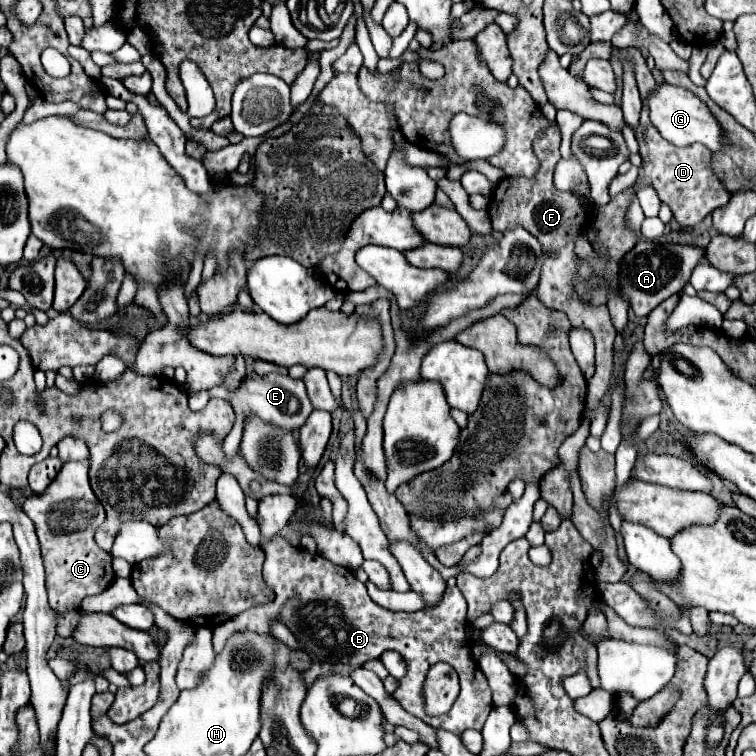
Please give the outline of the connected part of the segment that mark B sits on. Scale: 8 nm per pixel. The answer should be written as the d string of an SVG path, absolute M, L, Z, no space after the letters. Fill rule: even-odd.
M281 535L273 536L270 540L261 538L260 543L262 551L266 553L264 581L274 591L274 599L268 605L248 609L236 619L218 625L214 629L216 653L222 651L226 639L232 635L232 629L252 629L266 633L270 631L270 619L276 617L294 633L294 637L302 643L302 649L312 659L312 665L302 671L304 685L310 687L318 677L348 677L366 661L378 659L386 649L394 649L406 657L408 673L393 695L408 713L420 717L432 727L440 727L456 735L466 729L480 731L484 727L484 721L492 711L492 697L484 673L470 655L466 599L458 587L446 591L444 601L436 607L412 613L388 611L368 597L366 585L358 581L350 569L334 565L320 555L312 555L302 547L292 547ZM438 661L450 663L460 675L460 699L456 699L447 714L432 717L424 711L424 699L420 691L428 669Z

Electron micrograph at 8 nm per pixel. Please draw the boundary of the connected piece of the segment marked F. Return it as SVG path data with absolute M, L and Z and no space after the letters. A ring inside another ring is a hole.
M548 127L540 137L534 139L534 153L540 159L540 169L534 177L505 177L500 181L500 185L494 191L492 203L488 207L488 215L492 219L494 231L506 231L510 227L522 225L530 235L534 235L542 251L550 257L544 261L544 271L540 271L540 283L536 287L538 299L548 307L548 309L558 309L564 311L572 323L572 327L588 329L594 337L596 345L596 373L588 381L588 413L586 421L590 423L594 419L594 411L606 393L610 379L614 375L614 363L612 363L612 345L616 331L610 323L610 315L606 307L584 307L584 303L576 297L572 289L572 273L576 267L576 255L574 255L574 239L576 233L582 229L582 223L586 221L586 213L582 211L580 201L568 193L568 191L558 191L554 187L554 167L560 161L560 151L558 151L558 129Z

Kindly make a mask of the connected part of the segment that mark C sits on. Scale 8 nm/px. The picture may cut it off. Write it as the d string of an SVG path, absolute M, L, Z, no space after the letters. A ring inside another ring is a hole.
M68 461L58 473L56 481L40 495L28 497L22 505L24 513L34 521L36 535L42 547L42 559L46 567L46 591L50 607L58 613L80 607L80 601L90 595L102 593L114 581L110 565L110 553L100 549L94 541L96 527L104 521L104 507L94 495L88 481L90 461Z

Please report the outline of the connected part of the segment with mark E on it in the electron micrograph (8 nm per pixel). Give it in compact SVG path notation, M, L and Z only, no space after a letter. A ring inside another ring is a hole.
M252 373L252 375L246 375L238 383L236 389L228 389L228 387L220 385L220 387L210 389L210 395L226 399L235 412L235 423L223 442L224 452L230 458L236 455L239 448L243 421L246 417L256 415L256 417L260 417L262 421L266 421L274 427L280 427L280 429L286 429L286 431L296 431L306 423L306 419L310 417L310 413L314 409L308 395L306 395L304 383L300 379L292 379L290 375L280 375L280 373L268 373L264 377Z

